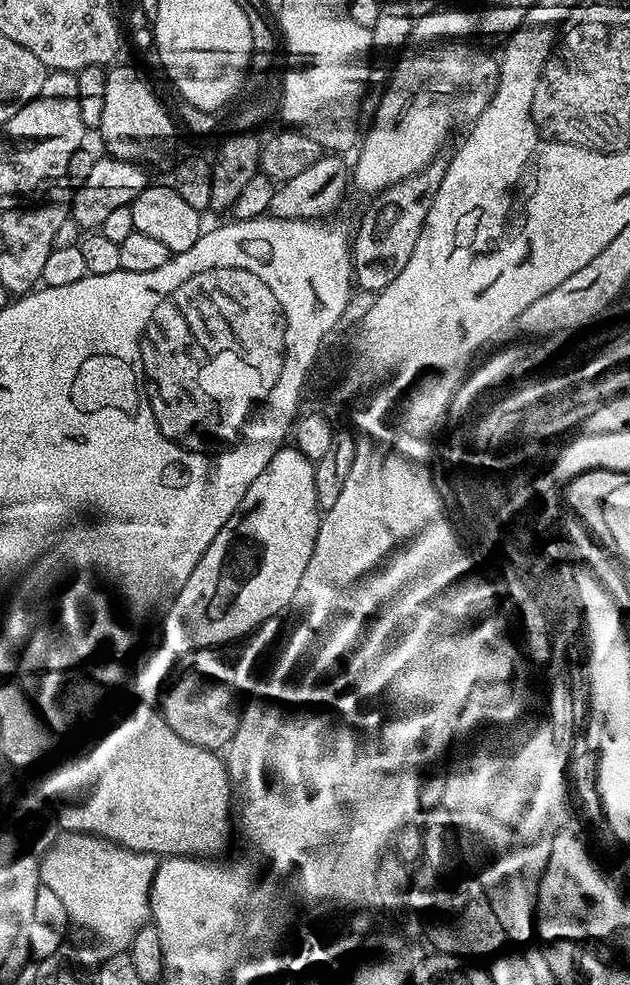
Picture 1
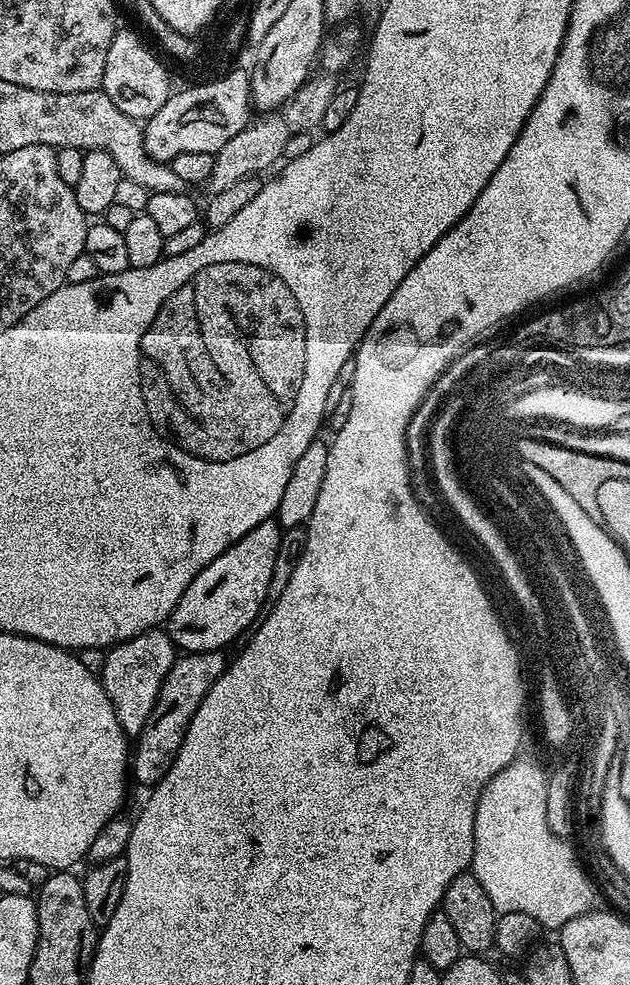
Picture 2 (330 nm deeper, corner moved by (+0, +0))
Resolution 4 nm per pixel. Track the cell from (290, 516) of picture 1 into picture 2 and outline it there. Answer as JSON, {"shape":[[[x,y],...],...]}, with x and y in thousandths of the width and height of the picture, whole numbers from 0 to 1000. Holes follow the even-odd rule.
{"shape":[[[437,527],[403,534],[390,546],[346,562],[346,566],[295,595],[295,603],[289,603],[283,615],[276,615],[263,630],[265,644],[281,659],[294,663],[348,662],[360,659],[360,654],[371,653],[381,645],[386,647],[408,632],[427,612],[429,583],[435,583],[446,539]]]}

